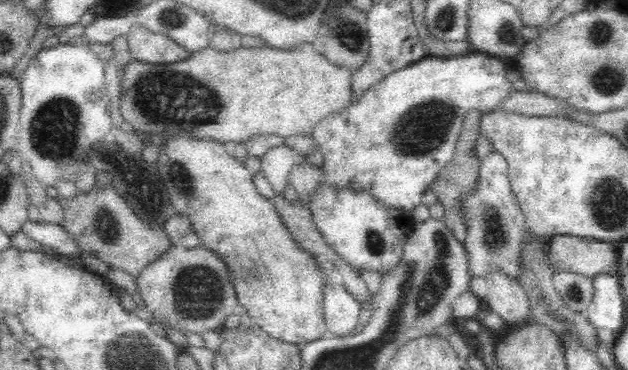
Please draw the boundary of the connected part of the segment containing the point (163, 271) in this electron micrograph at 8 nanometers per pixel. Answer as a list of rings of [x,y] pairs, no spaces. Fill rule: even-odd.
[[[173,245],[162,254],[162,257],[159,257],[154,263],[150,263],[140,273],[136,282],[140,286],[140,296],[146,301],[146,307],[153,313],[153,316],[163,319],[165,323],[180,331],[186,328],[198,333],[205,329],[216,331],[224,324],[228,316],[242,309],[238,301],[238,292],[236,292],[234,272],[232,272],[230,264],[218,252],[204,245],[194,249]]]

